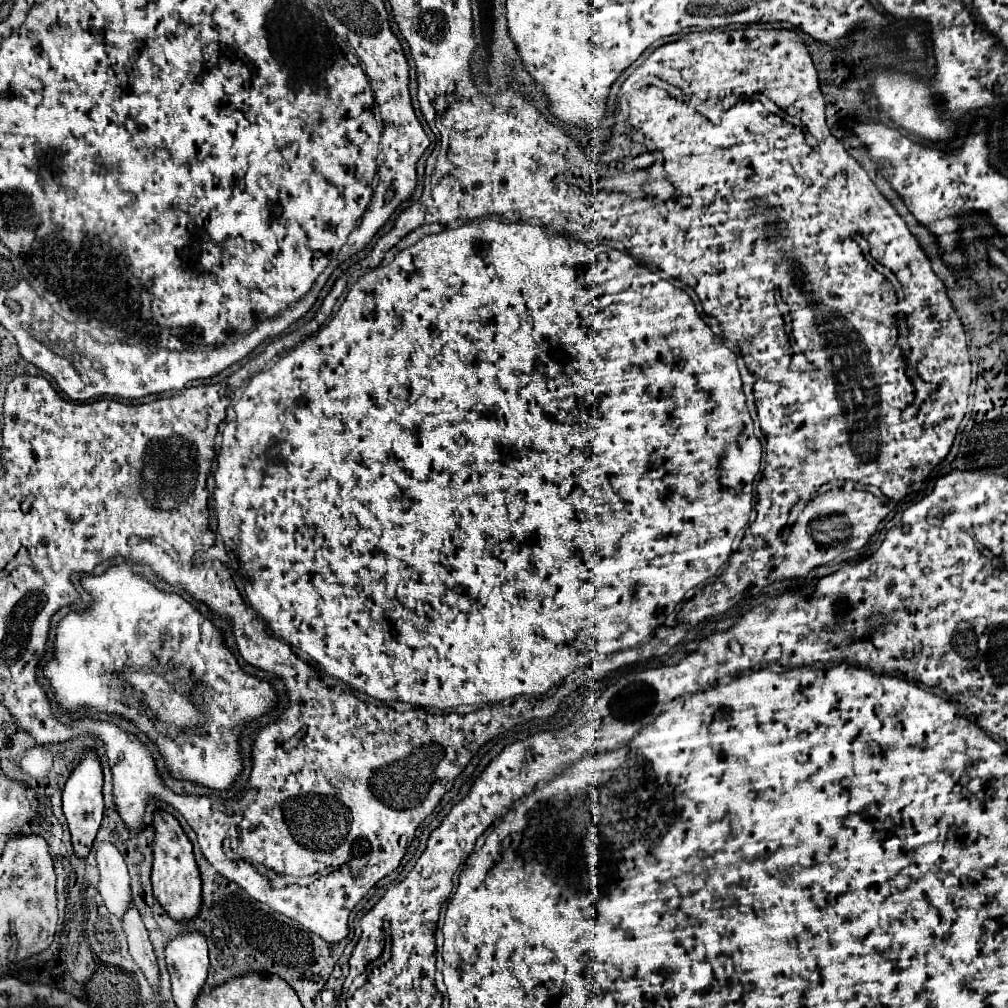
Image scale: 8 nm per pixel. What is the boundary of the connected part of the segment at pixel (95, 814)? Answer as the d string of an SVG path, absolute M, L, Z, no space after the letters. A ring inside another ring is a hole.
M87 752L85 760L81 760L81 764L73 770L73 776L69 776L63 792L63 814L67 818L71 844L77 858L87 858L87 854L91 852L93 840L97 836L97 830L101 826L101 818L103 818L101 786L103 786L103 772L99 766L99 758L93 752Z

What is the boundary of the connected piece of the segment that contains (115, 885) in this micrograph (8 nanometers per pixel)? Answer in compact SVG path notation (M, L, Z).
M99 844L97 846L97 866L99 866L99 894L107 906L107 910L123 920L123 914L131 906L131 888L129 888L129 874L127 864L121 852L113 844Z

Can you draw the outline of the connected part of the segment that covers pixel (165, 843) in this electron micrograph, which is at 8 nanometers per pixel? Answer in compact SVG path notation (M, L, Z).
M155 812L153 826L155 826L155 848L153 848L155 862L153 862L153 872L151 872L153 894L173 920L177 922L193 920L201 908L201 876L199 876L199 866L193 856L191 840L179 826L177 818L173 818L167 812Z

